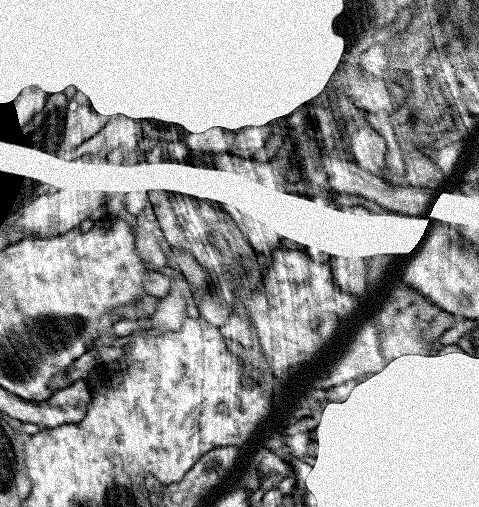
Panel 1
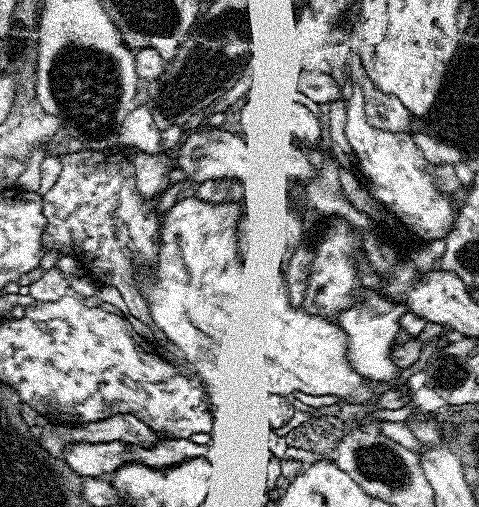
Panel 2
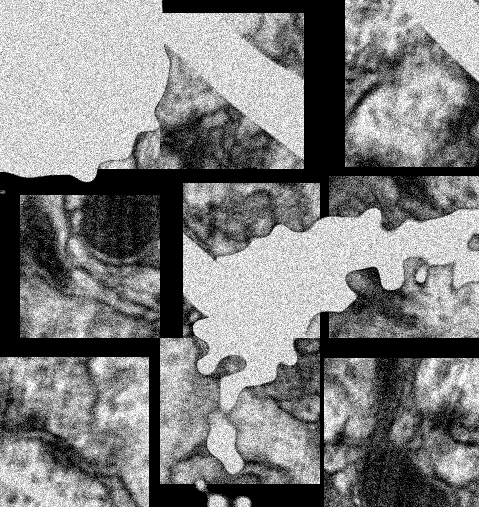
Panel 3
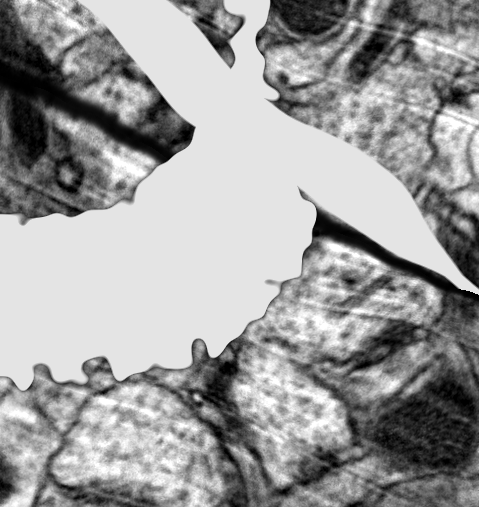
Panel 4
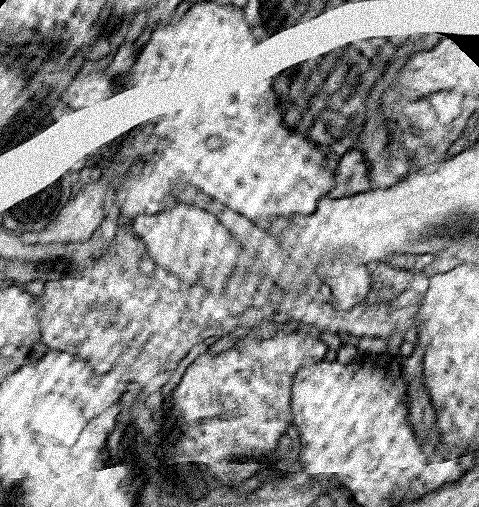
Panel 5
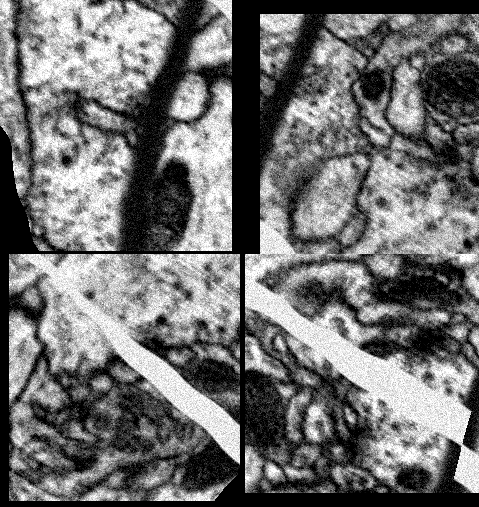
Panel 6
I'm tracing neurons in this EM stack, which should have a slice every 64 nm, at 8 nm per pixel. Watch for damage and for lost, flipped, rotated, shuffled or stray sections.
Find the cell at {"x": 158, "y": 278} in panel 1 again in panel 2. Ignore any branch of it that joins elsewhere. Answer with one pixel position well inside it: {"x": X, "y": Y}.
{"x": 50, "y": 259}

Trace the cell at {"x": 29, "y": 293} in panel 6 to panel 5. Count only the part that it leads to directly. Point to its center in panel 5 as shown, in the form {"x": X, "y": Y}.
{"x": 275, "y": 225}

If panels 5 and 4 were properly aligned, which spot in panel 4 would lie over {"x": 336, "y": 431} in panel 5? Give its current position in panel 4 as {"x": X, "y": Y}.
{"x": 289, "y": 397}

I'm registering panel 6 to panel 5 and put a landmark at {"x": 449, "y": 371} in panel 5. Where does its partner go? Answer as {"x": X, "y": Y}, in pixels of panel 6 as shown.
{"x": 105, "y": 155}

